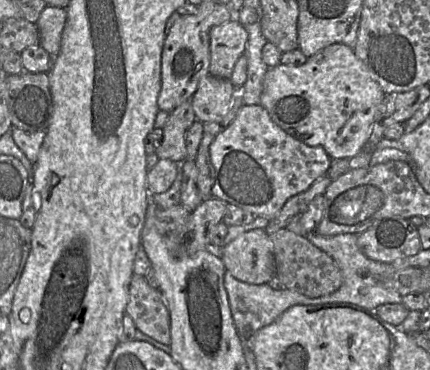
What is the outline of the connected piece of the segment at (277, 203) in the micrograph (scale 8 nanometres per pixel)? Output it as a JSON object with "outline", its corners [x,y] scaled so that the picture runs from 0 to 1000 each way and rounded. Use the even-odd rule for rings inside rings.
{"outline":[[[565,284],[547,322],[488,392],[500,459],[493,532],[549,554],[595,586],[640,586],[684,527],[758,473],[770,424],[747,395],[726,397],[665,359],[607,284]]]}

